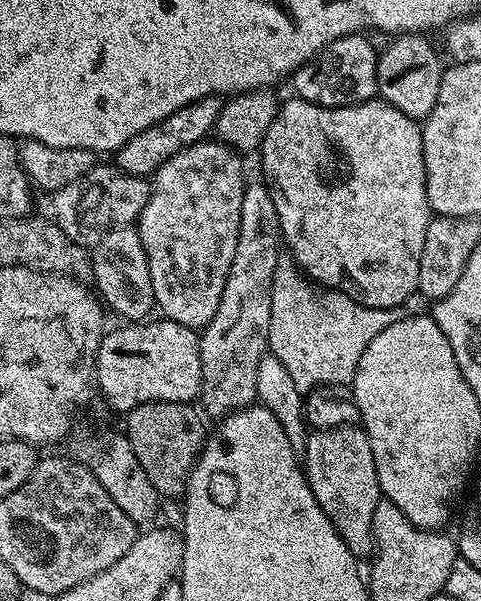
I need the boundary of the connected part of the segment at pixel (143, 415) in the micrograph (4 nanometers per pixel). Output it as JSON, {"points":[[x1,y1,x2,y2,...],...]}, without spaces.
{"points":[[148,402,125,413,126,440,130,443,132,454,136,454,136,462,144,466,148,482,156,486,159,497,185,497,190,471,208,439,208,428,206,432,205,426,202,425,203,413,197,407,194,409,194,406,190,402]]}

